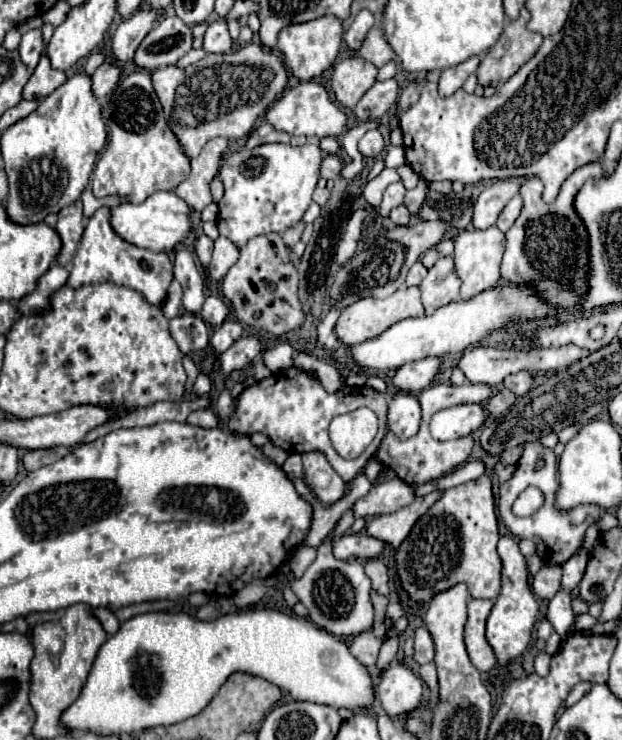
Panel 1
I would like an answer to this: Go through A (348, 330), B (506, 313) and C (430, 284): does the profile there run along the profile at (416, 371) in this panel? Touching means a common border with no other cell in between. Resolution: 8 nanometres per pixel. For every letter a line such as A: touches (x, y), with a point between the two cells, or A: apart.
A: apart
B: touches (415, 360)
C: apart

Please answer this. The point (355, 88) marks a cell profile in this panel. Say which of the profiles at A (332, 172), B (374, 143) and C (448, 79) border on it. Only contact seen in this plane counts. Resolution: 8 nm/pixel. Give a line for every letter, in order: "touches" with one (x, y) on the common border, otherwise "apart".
A: apart
B: apart
C: apart

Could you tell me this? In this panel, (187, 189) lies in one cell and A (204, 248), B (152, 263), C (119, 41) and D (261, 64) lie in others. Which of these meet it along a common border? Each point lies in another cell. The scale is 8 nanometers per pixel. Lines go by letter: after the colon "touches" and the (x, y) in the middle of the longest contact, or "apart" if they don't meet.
A: apart
B: apart
C: apart
D: touches (210, 140)

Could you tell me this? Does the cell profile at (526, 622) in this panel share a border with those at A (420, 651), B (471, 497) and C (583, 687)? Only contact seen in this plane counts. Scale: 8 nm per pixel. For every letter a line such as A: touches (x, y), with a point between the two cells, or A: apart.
A: apart
B: touches (501, 568)
C: apart

